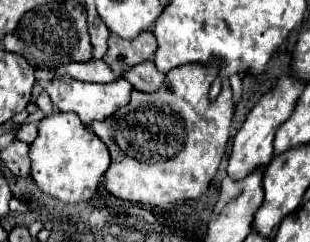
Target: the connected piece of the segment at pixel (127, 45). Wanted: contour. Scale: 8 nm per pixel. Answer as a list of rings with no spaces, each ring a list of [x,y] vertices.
[[[148,30],[148,32],[142,32],[136,40],[124,40],[116,34],[110,34],[108,46],[110,48],[102,60],[114,70],[118,78],[122,78],[124,72],[128,72],[132,66],[142,64],[146,60],[154,60],[158,42],[154,34]]]

